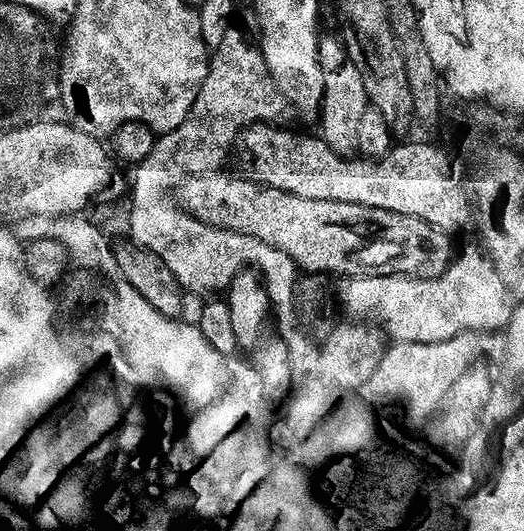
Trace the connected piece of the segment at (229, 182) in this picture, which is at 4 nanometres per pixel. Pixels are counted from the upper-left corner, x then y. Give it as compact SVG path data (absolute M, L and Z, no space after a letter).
M216 169L186 176L177 187L179 206L191 215L197 216L203 223L211 224L212 227L241 232L243 235L252 235L254 239L272 243L274 247L281 248L290 256L304 272L347 271L350 267L360 267L358 269L360 272L376 275L426 277L440 275L453 258L452 236L440 231L438 227L429 225L429 221L421 221L421 217L380 207L357 205L353 201L297 197L293 193L266 186L242 174L226 175L225 172L226 170Z

